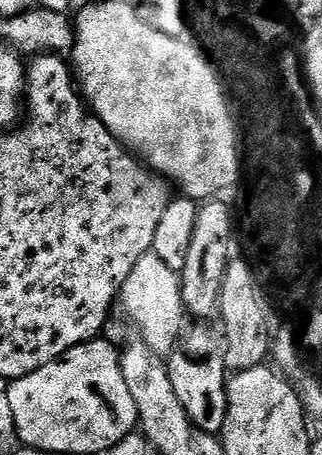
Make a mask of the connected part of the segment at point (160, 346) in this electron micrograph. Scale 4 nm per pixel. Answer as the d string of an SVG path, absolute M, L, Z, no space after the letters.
M155 253L146 254L140 258L138 265L134 265L134 269L130 269L130 277L126 277L118 295L122 303L124 299L125 313L140 330L139 338L157 355L167 356L177 346L185 330L186 312L180 292L180 272L170 269L170 265L166 265L166 261Z

